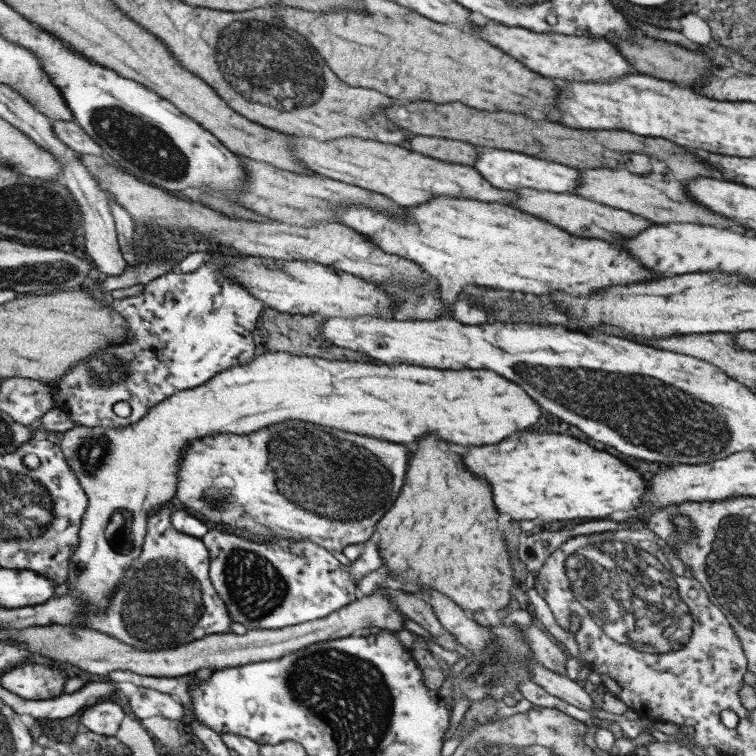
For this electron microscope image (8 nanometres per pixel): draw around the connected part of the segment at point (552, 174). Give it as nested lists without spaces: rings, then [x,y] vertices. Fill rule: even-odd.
[[[479,148],[478,159],[473,166],[496,188],[514,191],[514,188],[532,188],[539,191],[555,193],[572,193],[580,185],[580,169],[564,166],[558,162],[548,162],[546,159],[536,158],[521,152],[502,150],[498,148]]]

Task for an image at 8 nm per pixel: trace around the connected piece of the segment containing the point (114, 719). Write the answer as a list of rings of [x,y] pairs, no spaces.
[[[107,699],[84,708],[80,716],[80,724],[96,734],[116,736],[122,719],[124,719],[122,707],[113,700]]]

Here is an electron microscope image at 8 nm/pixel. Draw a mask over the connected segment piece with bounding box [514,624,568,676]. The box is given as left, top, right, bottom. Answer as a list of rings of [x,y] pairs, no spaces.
[[[518,625],[518,629],[524,633],[524,639],[530,644],[534,658],[544,668],[548,668],[560,676],[566,675],[567,652],[551,636],[546,635],[540,628],[530,625]]]

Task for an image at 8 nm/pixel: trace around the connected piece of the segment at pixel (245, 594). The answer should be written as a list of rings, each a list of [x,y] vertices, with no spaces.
[[[212,526],[201,538],[209,551],[209,579],[224,601],[232,621],[250,629],[284,629],[285,626],[324,618],[335,610],[354,602],[356,585],[350,578],[350,570],[322,546],[310,540],[290,540],[274,536],[268,542],[252,542],[229,531]]]

